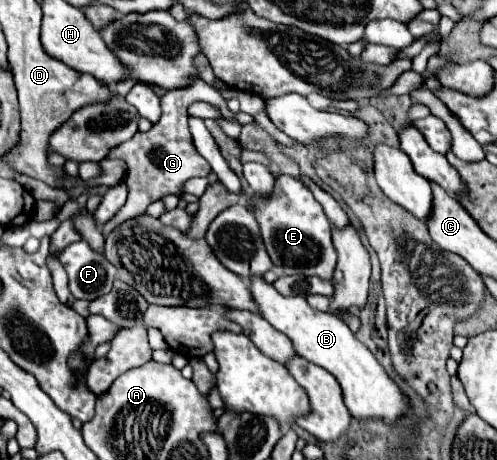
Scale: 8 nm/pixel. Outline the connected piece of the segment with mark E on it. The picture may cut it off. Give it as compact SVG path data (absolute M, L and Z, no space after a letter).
M276 174L270 198L252 200L250 212L254 214L260 226L260 234L266 244L268 256L278 268L286 266L286 274L320 276L320 278L330 278L332 282L338 258L336 248L332 244L332 228L322 206L316 202L312 192L300 178L288 174Z

